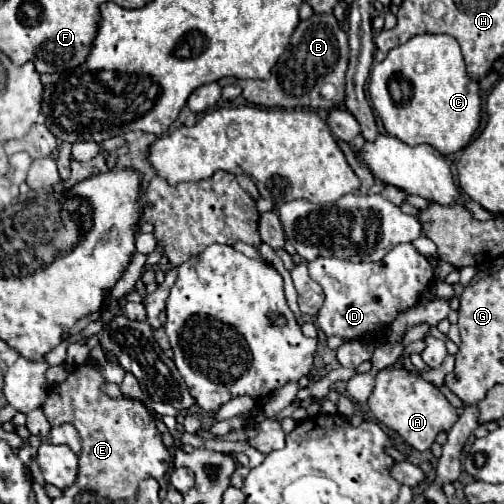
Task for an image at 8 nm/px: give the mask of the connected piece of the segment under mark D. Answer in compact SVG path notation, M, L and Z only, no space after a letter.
M404 243L404 245L396 245L392 247L386 257L378 263L350 263L344 259L326 259L326 257L318 257L314 263L308 263L308 271L310 277L324 289L324 305L318 311L318 327L326 333L326 337L340 337L346 343L350 341L374 341L374 335L378 329L386 331L386 327L390 327L390 323L400 315L406 313L408 309L418 305L420 295L432 285L432 265L426 261L426 257L422 257L416 247L412 243Z

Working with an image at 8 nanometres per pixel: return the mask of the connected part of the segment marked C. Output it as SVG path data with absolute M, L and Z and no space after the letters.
M418 35L394 47L384 61L372 67L368 91L374 113L382 121L386 133L406 145L428 143L438 153L450 155L464 149L480 125L480 87L466 75L460 45L450 35Z

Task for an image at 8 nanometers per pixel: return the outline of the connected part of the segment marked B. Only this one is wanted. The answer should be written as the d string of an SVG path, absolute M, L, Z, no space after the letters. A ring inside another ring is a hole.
M314 13L310 19L304 19L298 23L296 31L292 33L292 41L286 47L286 51L280 55L278 63L272 69L272 77L268 81L260 79L236 79L236 77L224 77L218 81L220 87L224 85L240 85L242 95L252 105L264 105L264 107L284 107L284 109L296 109L296 107L322 107L330 109L336 103L344 99L344 75L348 69L348 35L340 27L338 19L334 15L318 15ZM324 83L332 83L336 87L334 101L324 99L320 95L320 87Z

